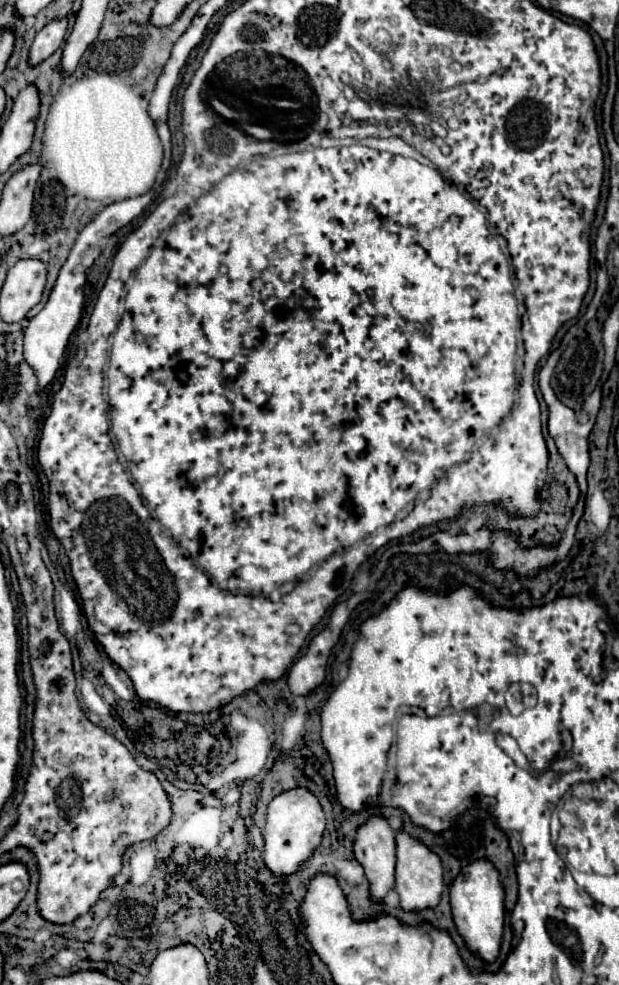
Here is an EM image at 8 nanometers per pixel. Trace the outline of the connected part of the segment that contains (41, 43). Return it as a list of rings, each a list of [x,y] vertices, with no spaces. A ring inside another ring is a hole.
[[[55,18],[55,22],[45,24],[45,28],[33,40],[31,54],[29,54],[31,64],[43,62],[61,46],[67,34],[67,24],[69,24],[69,18]]]

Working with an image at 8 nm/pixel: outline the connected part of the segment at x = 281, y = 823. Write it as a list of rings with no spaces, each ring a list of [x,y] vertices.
[[[291,788],[277,794],[267,808],[267,822],[263,830],[265,852],[263,860],[273,874],[293,874],[299,870],[301,862],[307,860],[313,850],[321,844],[325,830],[325,812],[313,792],[307,788]]]

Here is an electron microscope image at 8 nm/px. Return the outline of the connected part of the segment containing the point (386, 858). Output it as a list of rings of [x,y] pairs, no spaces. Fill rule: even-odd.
[[[377,814],[357,828],[355,858],[365,868],[365,876],[369,878],[369,890],[371,890],[373,900],[383,900],[389,888],[393,888],[395,884],[395,832],[391,830],[385,816]]]

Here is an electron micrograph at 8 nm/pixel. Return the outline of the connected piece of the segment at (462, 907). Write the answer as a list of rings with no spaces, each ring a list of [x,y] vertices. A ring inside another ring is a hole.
[[[479,858],[479,862],[467,864],[451,884],[451,908],[457,930],[467,942],[469,950],[481,956],[485,962],[493,962],[499,954],[505,920],[503,900],[505,890],[501,886],[499,872],[495,870],[495,866],[491,866],[491,862],[487,862],[487,858]]]

